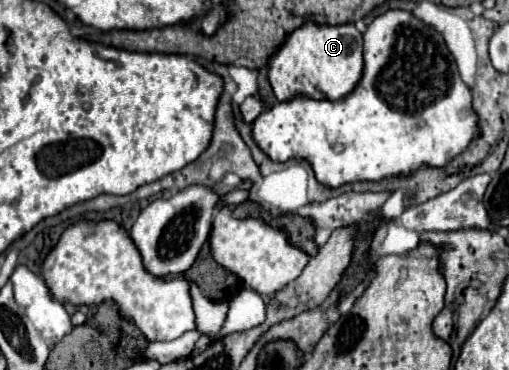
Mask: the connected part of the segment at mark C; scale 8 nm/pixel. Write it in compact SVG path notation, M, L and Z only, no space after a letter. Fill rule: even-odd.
M306 21L268 57L268 81L278 101L288 101L294 95L306 95L312 99L342 99L358 85L362 69L362 35L352 23L318 25L314 21Z

